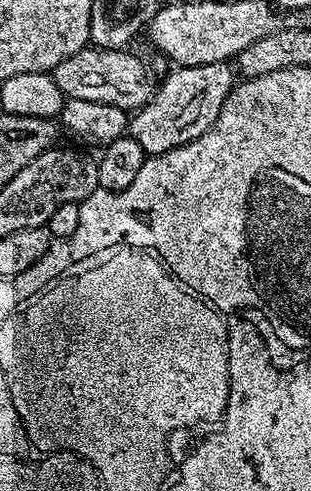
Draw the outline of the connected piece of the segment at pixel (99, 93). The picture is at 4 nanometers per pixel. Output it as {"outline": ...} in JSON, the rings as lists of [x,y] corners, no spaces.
{"outline":[[[87,47],[76,55],[64,59],[52,70],[53,86],[67,98],[115,103],[120,108],[132,111],[147,99],[146,65],[131,51]]]}

